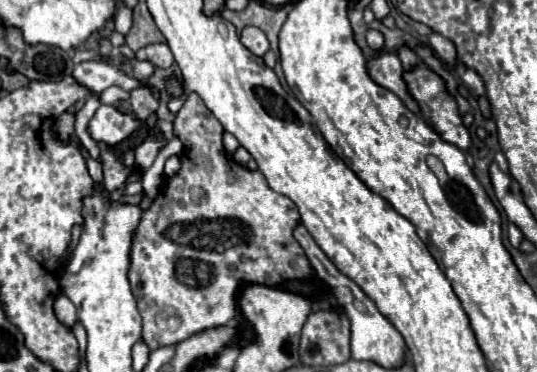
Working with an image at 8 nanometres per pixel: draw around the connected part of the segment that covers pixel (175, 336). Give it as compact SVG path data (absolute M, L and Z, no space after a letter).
M189 94L183 108L175 114L175 120L173 120L173 134L183 142L183 152L179 154L179 160L181 160L181 168L175 176L171 178L165 178L163 186L161 186L161 192L159 196L155 198L153 202L153 208L145 210L141 222L139 222L139 228L133 236L133 248L131 248L131 270L129 270L129 280L131 280L131 288L133 288L133 294L137 298L137 306L139 306L139 312L143 316L143 340L145 344L155 350L155 348L161 348L161 346L171 346L171 344L177 344L185 338L189 338L191 334L195 332L201 332L205 328L215 328L215 326L229 326L235 327L236 315L237 315L237 296L239 292L249 286L250 284L259 284L263 286L274 287L286 280L293 279L305 279L312 276L315 272L311 266L308 258L305 256L304 250L301 250L301 246L295 238L293 238L293 230L297 228L297 224L301 222L299 220L299 210L297 206L283 194L277 194L273 192L269 186L267 186L267 180L265 176L259 172L259 170L247 170L243 166L239 166L237 162L231 160L231 156L227 156L223 152L223 146L221 146L223 139L224 129L217 118L213 118L211 110L203 104L203 100L197 96L197 94Z

